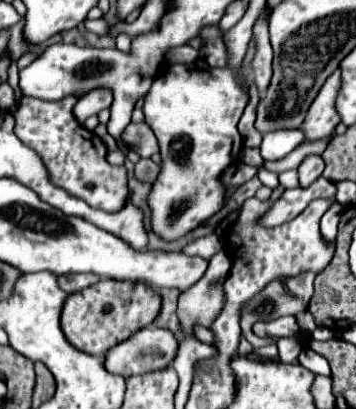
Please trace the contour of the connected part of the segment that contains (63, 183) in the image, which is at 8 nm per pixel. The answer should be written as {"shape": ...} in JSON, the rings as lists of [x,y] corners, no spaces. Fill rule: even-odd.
{"shape":[[[24,96],[20,100],[16,118],[16,136],[32,148],[48,170],[50,182],[72,196],[82,198],[94,208],[106,212],[118,212],[126,204],[128,194],[127,170],[124,166],[110,166],[106,162],[106,148],[101,138],[84,128],[72,114],[72,108],[78,98],[64,98],[58,102],[46,102],[40,98]],[[92,184],[94,188],[88,188]]]}

